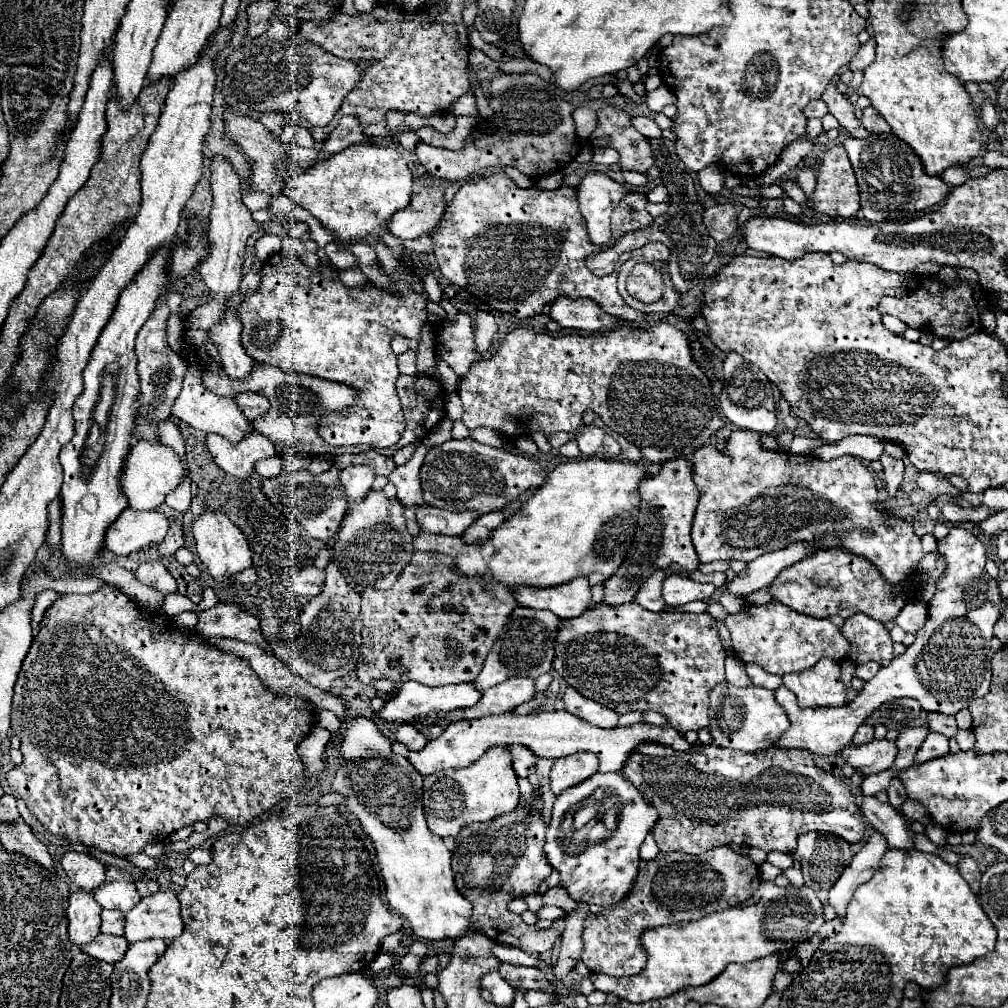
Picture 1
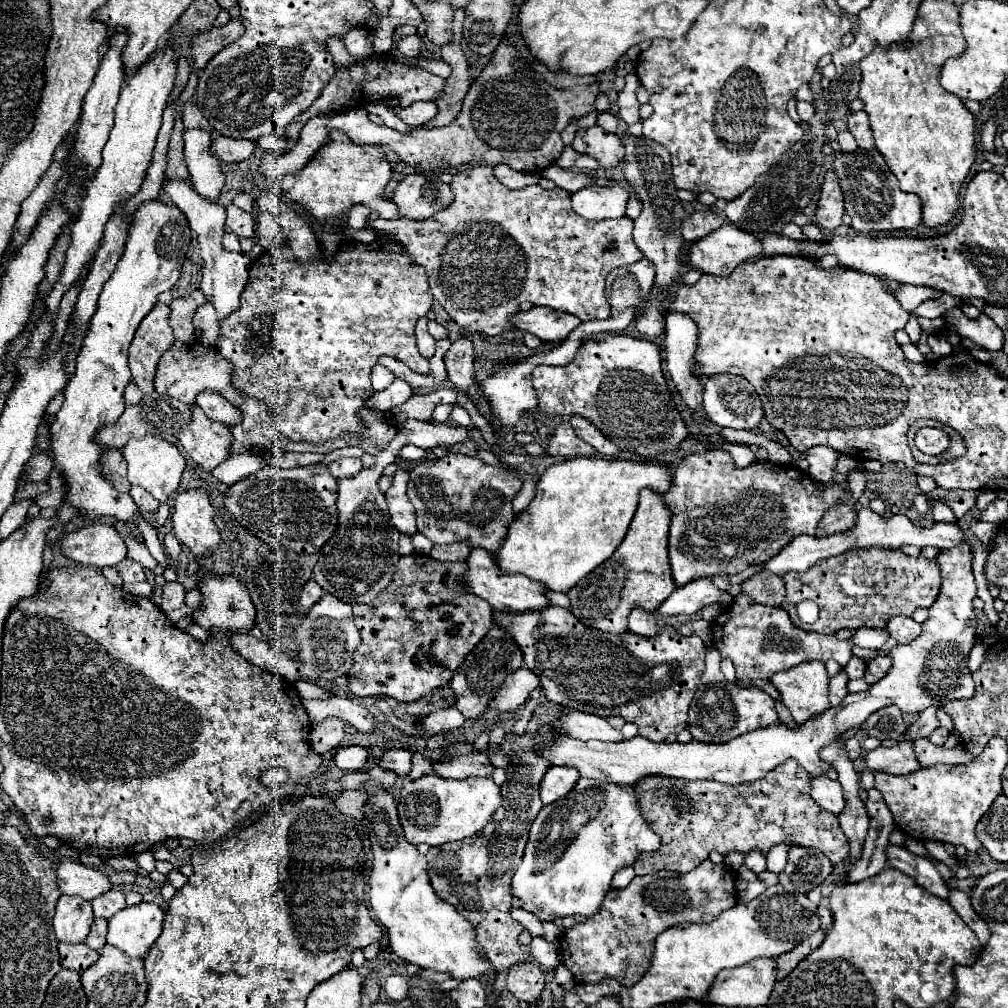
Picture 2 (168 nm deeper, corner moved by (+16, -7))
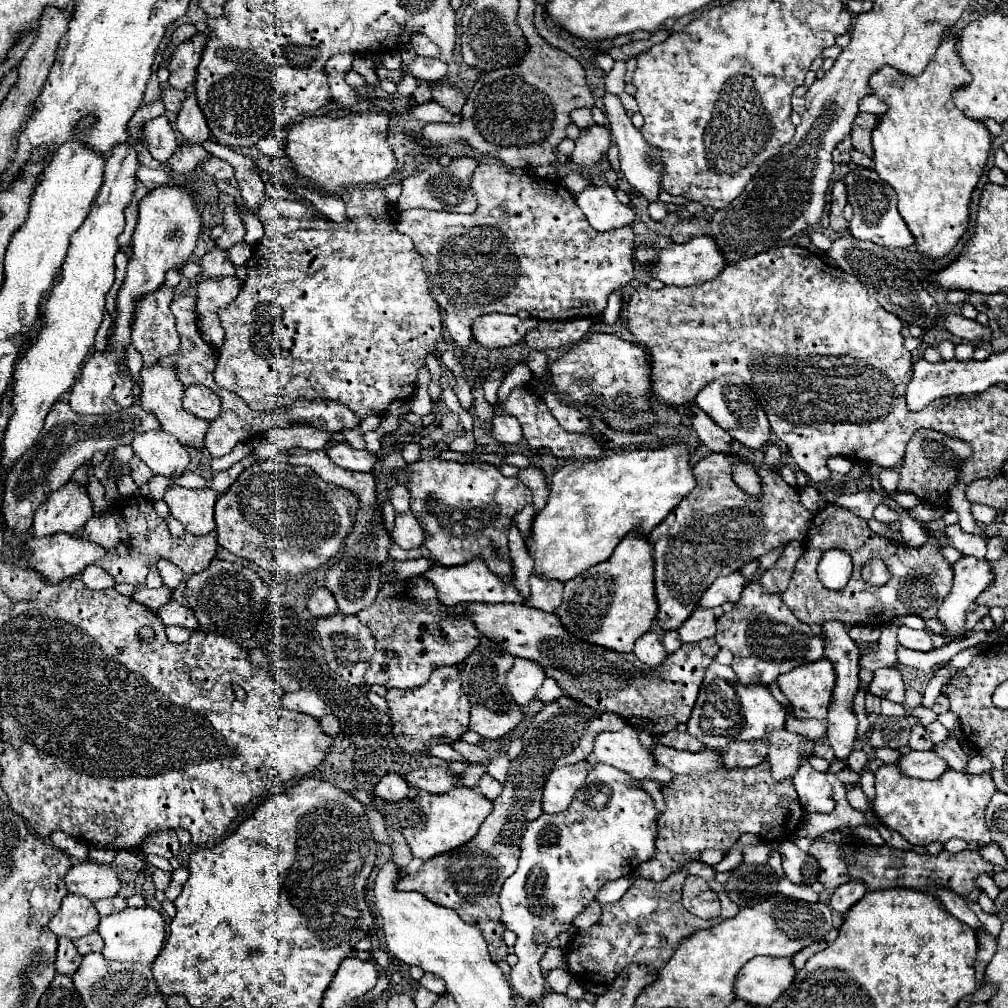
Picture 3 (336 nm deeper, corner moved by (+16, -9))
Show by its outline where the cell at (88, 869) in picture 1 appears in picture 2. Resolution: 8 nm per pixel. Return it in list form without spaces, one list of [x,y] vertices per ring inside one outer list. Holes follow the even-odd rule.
[[[60,862],[56,876],[62,894],[82,896],[84,900],[94,900],[112,888],[104,872],[80,862]]]

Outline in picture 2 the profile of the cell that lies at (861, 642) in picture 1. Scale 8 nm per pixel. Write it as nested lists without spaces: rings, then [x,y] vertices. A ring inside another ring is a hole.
[[[878,656],[878,658],[872,658],[870,664],[868,664],[868,668],[866,668],[866,676],[864,676],[866,682],[868,682],[870,686],[876,684],[878,680],[882,680],[882,678],[886,676],[888,668],[892,668],[890,656]]]

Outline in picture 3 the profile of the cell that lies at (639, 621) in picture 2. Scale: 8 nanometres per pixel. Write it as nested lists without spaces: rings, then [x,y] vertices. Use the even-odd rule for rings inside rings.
[[[646,632],[644,638],[638,638],[636,640],[636,646],[634,646],[634,654],[650,664],[650,666],[658,666],[660,662],[664,662],[666,658],[666,652],[664,652],[664,646],[660,642],[660,638],[654,634],[654,632]]]

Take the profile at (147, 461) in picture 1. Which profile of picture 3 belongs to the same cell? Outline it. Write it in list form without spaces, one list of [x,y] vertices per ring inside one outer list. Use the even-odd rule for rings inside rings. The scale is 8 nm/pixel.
[[[162,430],[136,436],[132,440],[132,448],[134,456],[138,456],[154,474],[160,476],[180,476],[190,462],[188,448],[180,446],[176,438]]]

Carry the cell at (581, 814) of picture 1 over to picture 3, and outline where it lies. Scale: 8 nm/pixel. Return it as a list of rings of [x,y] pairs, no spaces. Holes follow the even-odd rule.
[[[596,764],[584,782],[584,786],[576,792],[572,804],[560,814],[542,814],[530,822],[526,834],[520,844],[520,860],[516,872],[504,882],[500,892],[500,908],[502,918],[508,930],[512,930],[518,940],[514,944],[514,952],[518,956],[518,964],[510,972],[512,990],[530,1006],[538,1004],[546,992],[546,980],[540,970],[540,958],[546,946],[562,934],[572,920],[586,910],[596,900],[598,890],[622,876],[628,876],[636,870],[636,866],[656,852],[656,820],[658,812],[650,794],[638,788],[636,782],[630,780],[628,774],[618,768]]]

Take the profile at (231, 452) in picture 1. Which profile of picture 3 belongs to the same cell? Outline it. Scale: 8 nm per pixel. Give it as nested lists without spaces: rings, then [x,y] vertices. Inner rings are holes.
[[[154,364],[150,368],[142,368],[142,406],[144,406],[144,410],[154,412],[162,424],[162,430],[176,436],[180,440],[180,444],[184,444],[188,448],[204,450],[206,448],[204,434],[208,430],[208,420],[196,418],[194,414],[184,410],[182,398],[184,398],[184,386],[176,380],[176,374],[172,368],[162,368],[158,364]]]

